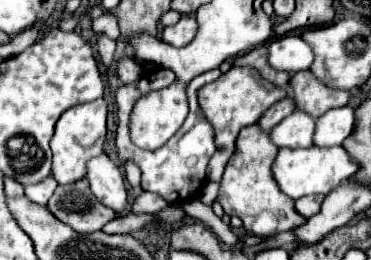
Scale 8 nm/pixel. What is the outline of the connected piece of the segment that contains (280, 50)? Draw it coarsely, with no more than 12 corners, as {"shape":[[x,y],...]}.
{"shape":[[288,34],[270,44],[270,64],[286,72],[308,70],[314,50]]}

